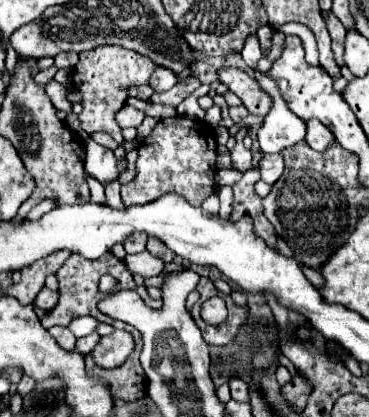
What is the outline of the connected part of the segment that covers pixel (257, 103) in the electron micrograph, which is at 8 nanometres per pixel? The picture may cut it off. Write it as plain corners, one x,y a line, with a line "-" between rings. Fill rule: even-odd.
223,68
219,72
219,80
243,100
249,114
267,116
267,112
271,110
271,98
267,96
267,92
263,92
263,88
259,88
259,82
251,78
245,70

